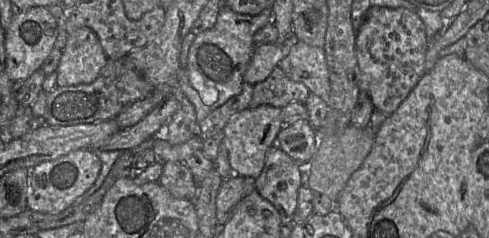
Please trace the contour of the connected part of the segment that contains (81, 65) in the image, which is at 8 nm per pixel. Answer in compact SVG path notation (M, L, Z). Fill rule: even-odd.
M88 27L78 28L67 37L57 69L57 86L93 82L107 64L98 36Z

